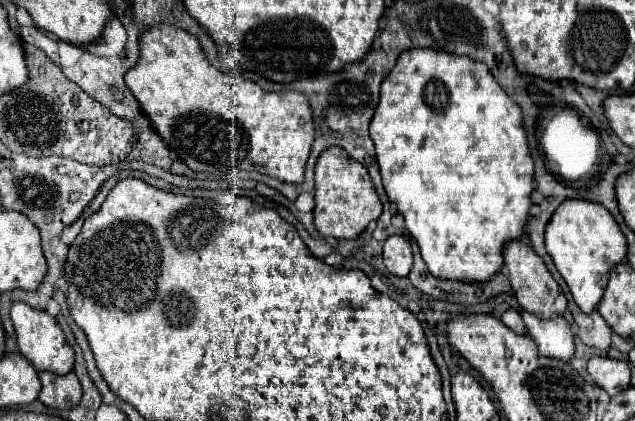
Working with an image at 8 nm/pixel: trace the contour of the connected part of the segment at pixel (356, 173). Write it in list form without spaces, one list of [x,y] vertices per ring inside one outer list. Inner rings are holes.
[[[331,146],[323,150],[315,164],[315,228],[321,238],[355,238],[359,236],[369,222],[377,220],[383,206],[377,198],[373,182],[367,174],[367,168],[361,162],[353,162],[345,150],[339,146]]]

